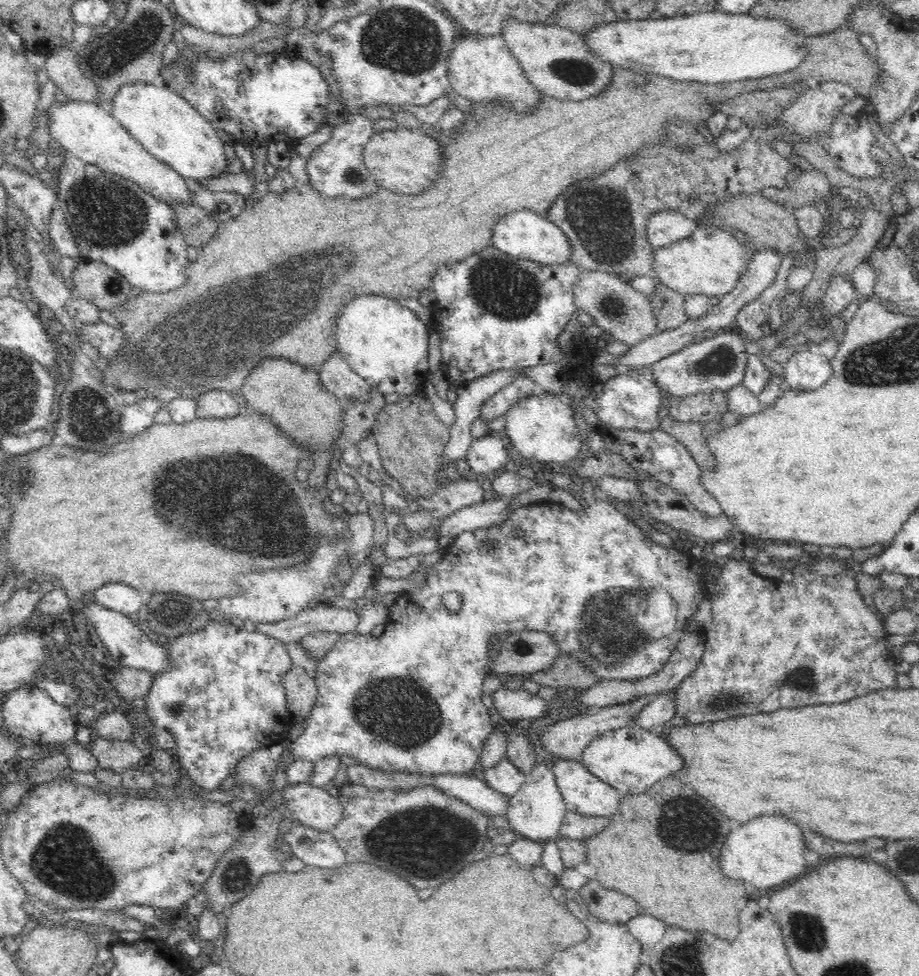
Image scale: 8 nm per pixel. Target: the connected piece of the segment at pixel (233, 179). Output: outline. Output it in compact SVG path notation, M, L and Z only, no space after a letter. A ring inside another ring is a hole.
M252 170L249 172L242 172L241 174L223 174L218 178L206 179L203 181L196 181L194 179L185 181L189 190L196 190L196 188L203 188L210 192L237 192L244 195L246 198L254 190L254 181L256 177Z

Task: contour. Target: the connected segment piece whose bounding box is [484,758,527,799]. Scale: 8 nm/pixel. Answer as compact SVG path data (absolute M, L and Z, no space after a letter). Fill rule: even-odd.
M502 758L496 766L484 770L484 780L492 789L509 799L522 788L526 773L520 772L507 758Z

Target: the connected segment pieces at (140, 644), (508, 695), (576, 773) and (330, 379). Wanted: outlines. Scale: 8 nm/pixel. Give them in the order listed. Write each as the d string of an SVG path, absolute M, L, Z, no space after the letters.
M91 596L84 599L84 614L99 634L100 639L112 654L116 665L130 668L144 669L153 677L160 672L166 672L170 668L169 650L166 646L156 644L154 636L148 632L144 624L134 620L134 616L124 615L120 612L110 611L100 605L96 605Z
M501 686L491 694L494 708L506 722L514 719L532 719L546 716L547 702L532 695L525 688L509 690Z
M553 759L550 763L567 810L595 817L616 814L622 794L588 772L579 759Z
M333 352L324 362L319 372L325 389L334 396L346 399L367 401L371 396L371 386L366 383L339 352Z

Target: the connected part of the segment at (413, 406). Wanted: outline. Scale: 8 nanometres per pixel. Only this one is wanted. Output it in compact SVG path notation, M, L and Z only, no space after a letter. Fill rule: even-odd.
M416 394L401 396L397 402L386 405L386 408L377 415L372 433L376 439L385 472L392 478L396 478L403 490L418 499L432 498L442 483L437 480L436 466L439 455L445 448L449 428L439 424L440 421L431 405L427 405L427 402ZM426 427L438 432L442 440L436 442L428 439L419 440L419 434Z

